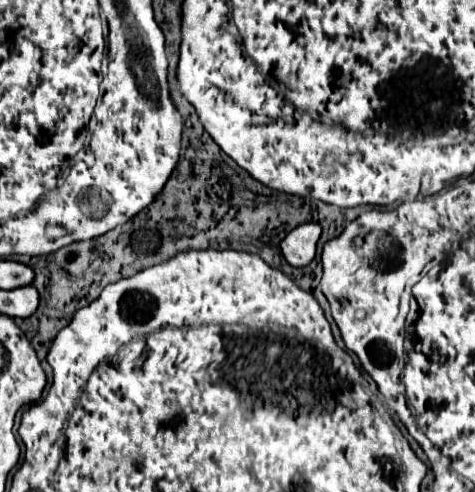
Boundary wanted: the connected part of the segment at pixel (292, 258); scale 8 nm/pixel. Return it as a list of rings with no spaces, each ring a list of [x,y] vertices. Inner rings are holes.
[[[305,223],[293,229],[283,241],[281,251],[291,267],[305,267],[315,257],[315,247],[321,235],[321,227],[317,223]]]

